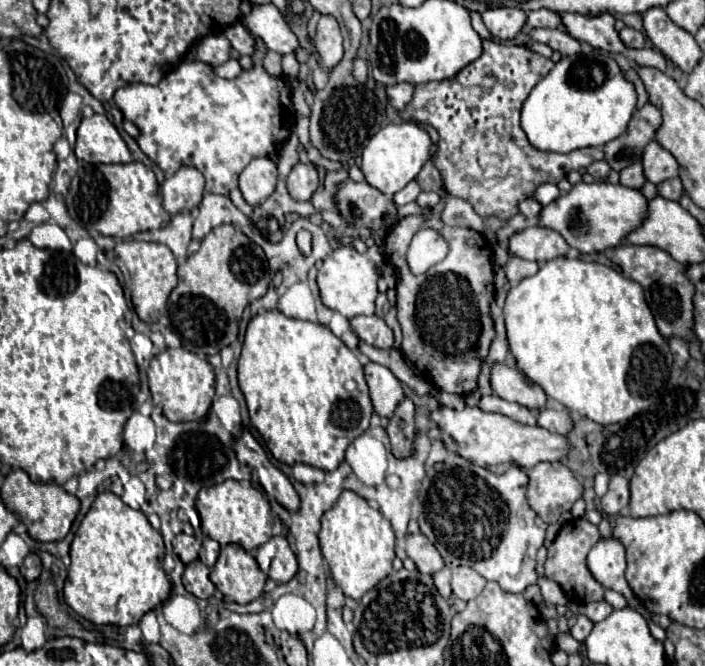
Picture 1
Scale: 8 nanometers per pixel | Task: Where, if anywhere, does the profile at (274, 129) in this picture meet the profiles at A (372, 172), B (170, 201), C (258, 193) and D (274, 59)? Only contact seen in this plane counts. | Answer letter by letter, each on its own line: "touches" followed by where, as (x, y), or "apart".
A: apart
B: touches (192, 167)
C: touches (248, 163)
D: touches (265, 67)

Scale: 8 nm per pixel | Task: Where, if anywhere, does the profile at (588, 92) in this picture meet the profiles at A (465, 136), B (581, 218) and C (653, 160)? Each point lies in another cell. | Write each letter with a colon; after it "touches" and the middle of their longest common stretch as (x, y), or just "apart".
A: touches (526, 134)
B: apart
C: apart

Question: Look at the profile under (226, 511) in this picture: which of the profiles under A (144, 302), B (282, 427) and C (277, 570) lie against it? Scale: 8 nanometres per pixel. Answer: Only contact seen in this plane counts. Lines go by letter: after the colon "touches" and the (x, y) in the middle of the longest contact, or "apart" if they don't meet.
A: apart
B: apart
C: touches (263, 543)

